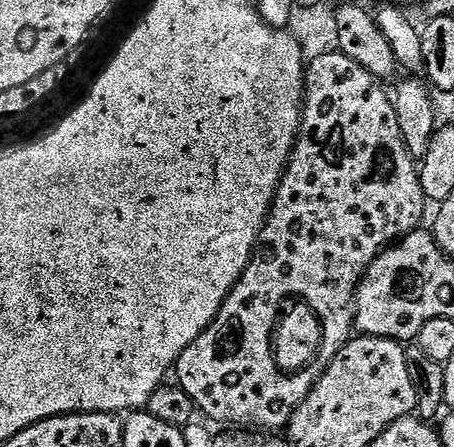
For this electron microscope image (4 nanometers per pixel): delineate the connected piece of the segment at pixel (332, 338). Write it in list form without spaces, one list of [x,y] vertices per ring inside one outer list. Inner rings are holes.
[[[337,51],[335,53],[322,55],[321,58],[310,61],[305,68],[305,91],[303,93],[303,121],[299,123],[299,136],[295,139],[295,149],[291,151],[291,161],[287,164],[287,169],[283,172],[283,177],[279,183],[277,194],[271,203],[271,215],[267,217],[265,226],[259,235],[259,243],[255,245],[255,252],[251,256],[249,266],[241,274],[241,278],[233,286],[233,290],[225,298],[217,318],[206,328],[198,338],[181,354],[181,358],[175,363],[173,369],[174,375],[179,375],[177,380],[178,387],[189,394],[189,398],[195,403],[196,409],[203,412],[211,420],[216,420],[221,426],[250,426],[255,430],[279,430],[286,429],[287,423],[293,418],[297,406],[313,390],[313,386],[329,370],[333,358],[337,358],[340,350],[346,346],[348,340],[352,339],[352,328],[355,322],[355,289],[360,280],[367,272],[370,264],[382,254],[384,248],[391,247],[392,244],[403,239],[411,232],[420,231],[423,220],[423,211],[429,207],[429,201],[421,188],[421,178],[419,177],[419,164],[416,157],[411,155],[409,146],[405,144],[405,138],[401,134],[401,125],[397,122],[397,110],[393,103],[393,96],[390,91],[385,89],[384,81],[378,80],[372,72],[365,66],[361,66],[353,58],[349,58],[345,53]],[[293,292],[307,294],[309,298],[315,298],[315,308],[321,312],[329,326],[329,338],[323,348],[323,354],[315,366],[315,374],[303,374],[303,369],[297,369],[296,366],[284,367],[280,363],[279,356],[276,353],[277,341],[279,341],[280,329],[283,328],[281,322],[281,313],[285,298]]]

